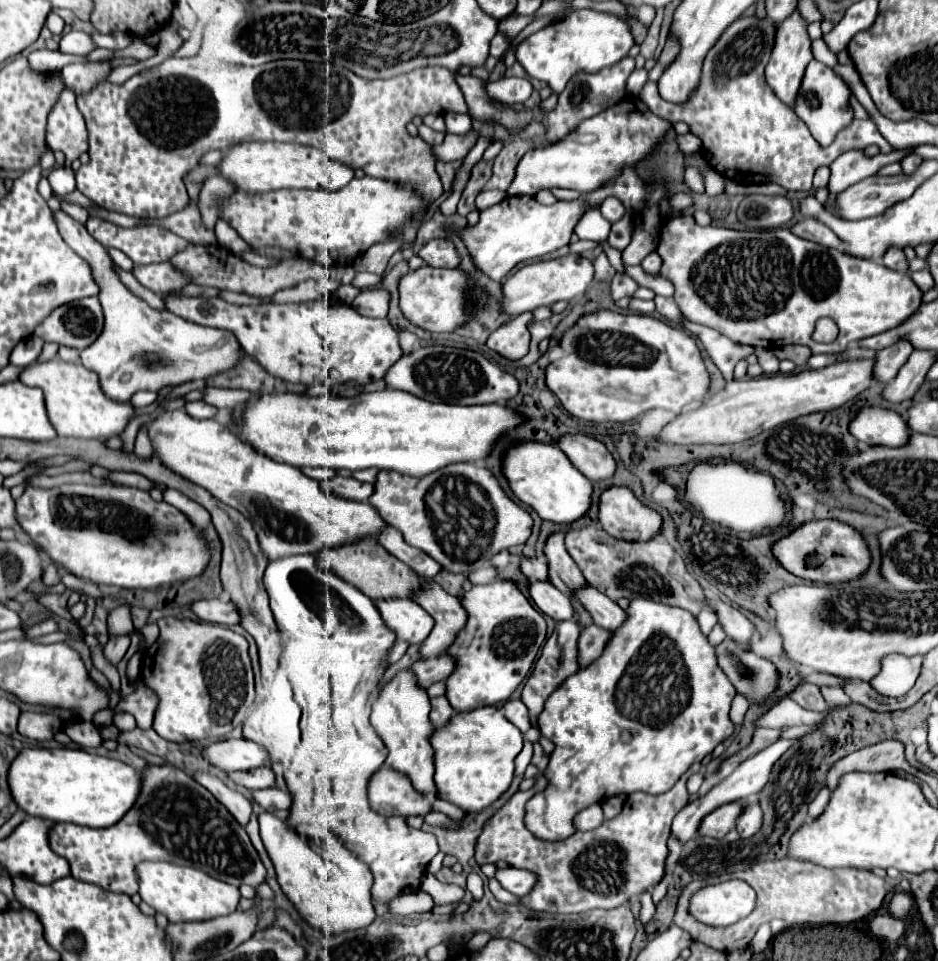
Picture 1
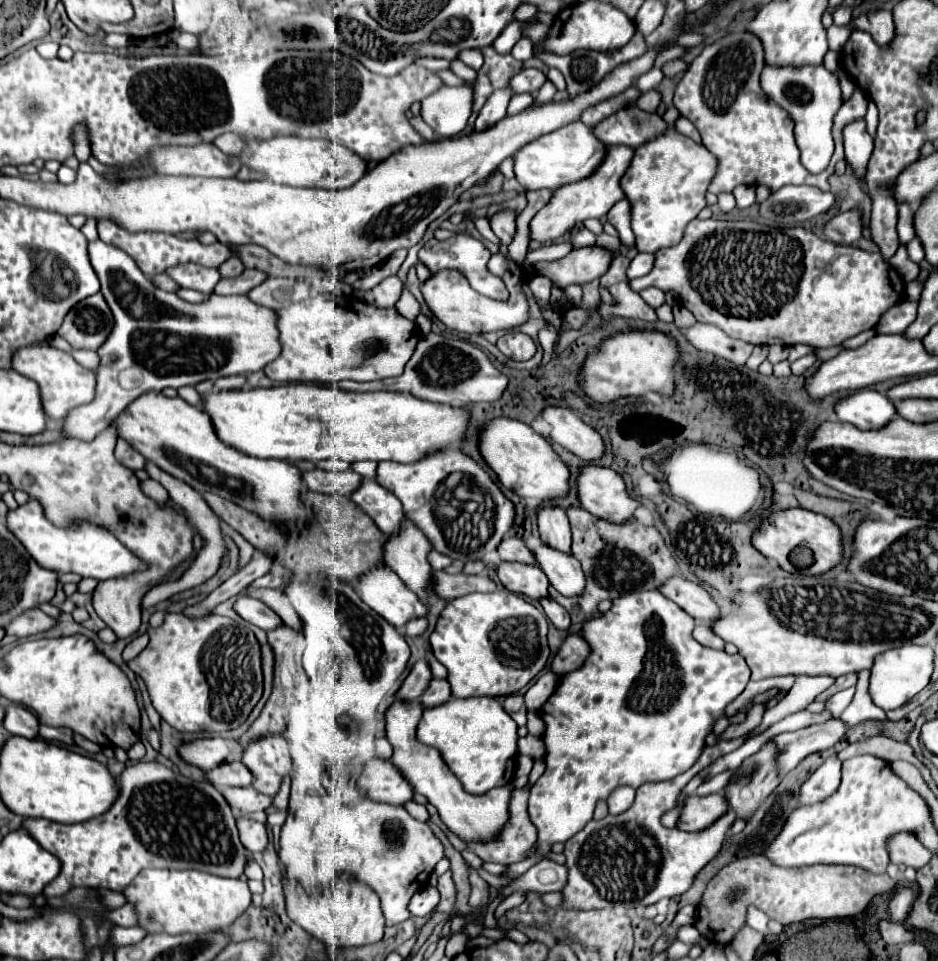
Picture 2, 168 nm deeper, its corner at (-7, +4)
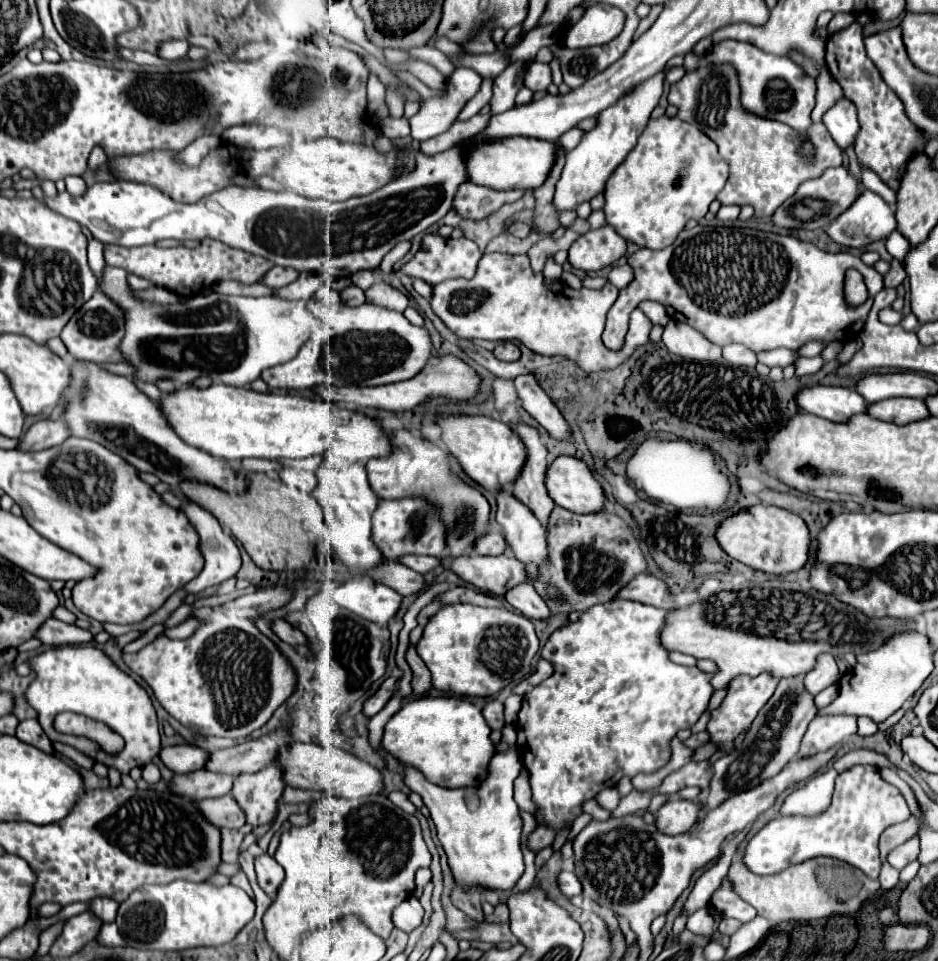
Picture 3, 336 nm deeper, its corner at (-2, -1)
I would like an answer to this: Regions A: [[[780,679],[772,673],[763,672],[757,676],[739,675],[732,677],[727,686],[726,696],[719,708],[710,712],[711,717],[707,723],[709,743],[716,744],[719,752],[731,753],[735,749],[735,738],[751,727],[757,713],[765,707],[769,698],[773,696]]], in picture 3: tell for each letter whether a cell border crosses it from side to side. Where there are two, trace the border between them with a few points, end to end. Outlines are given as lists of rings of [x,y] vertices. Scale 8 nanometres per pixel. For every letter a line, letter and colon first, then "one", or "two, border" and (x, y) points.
A: one

